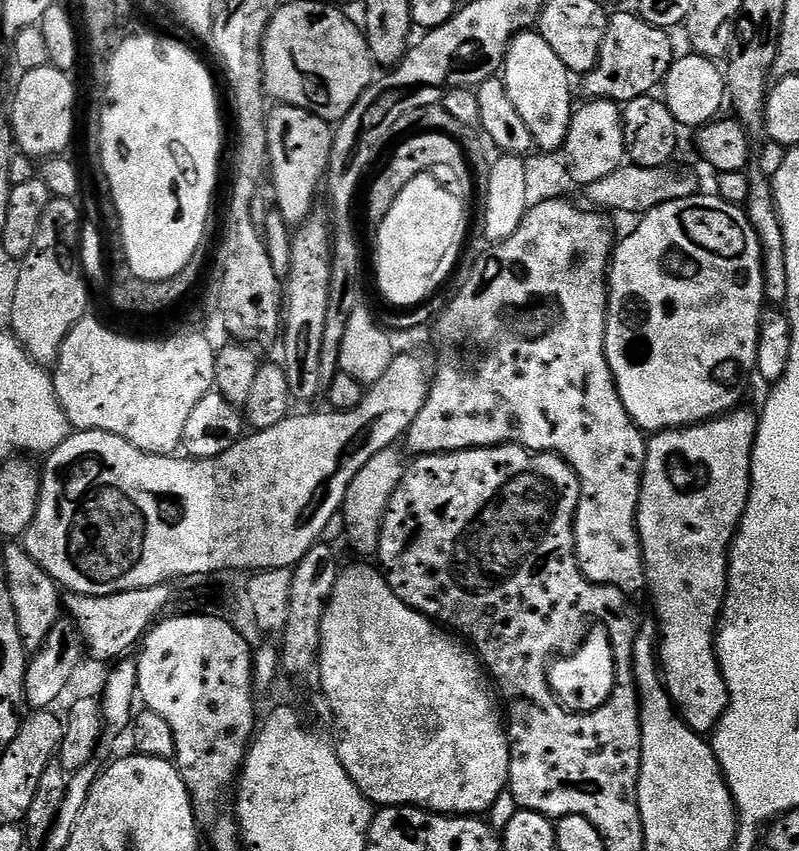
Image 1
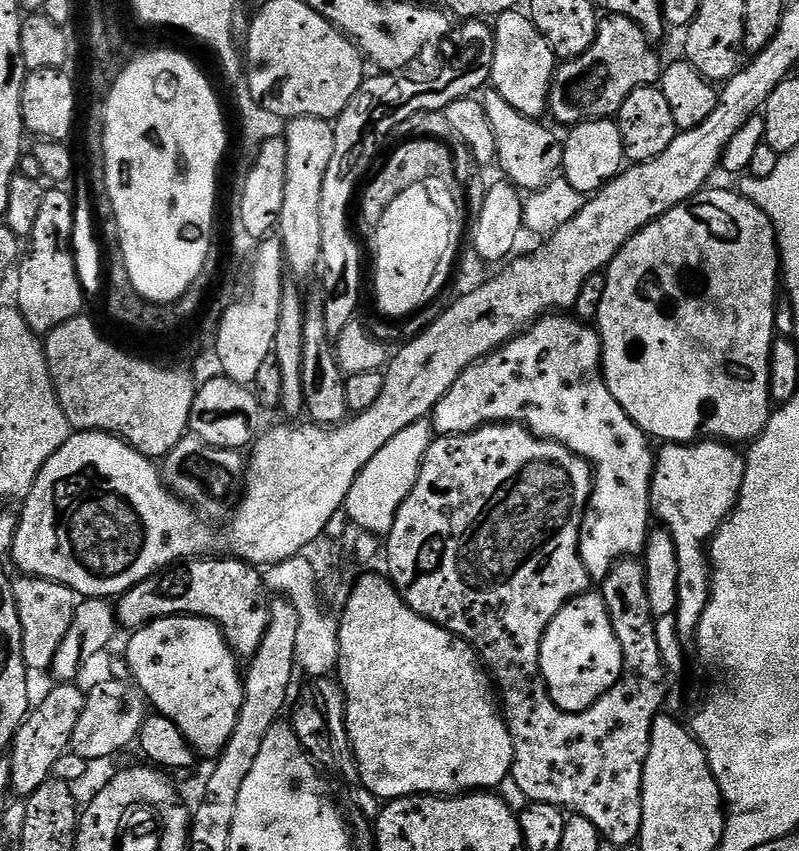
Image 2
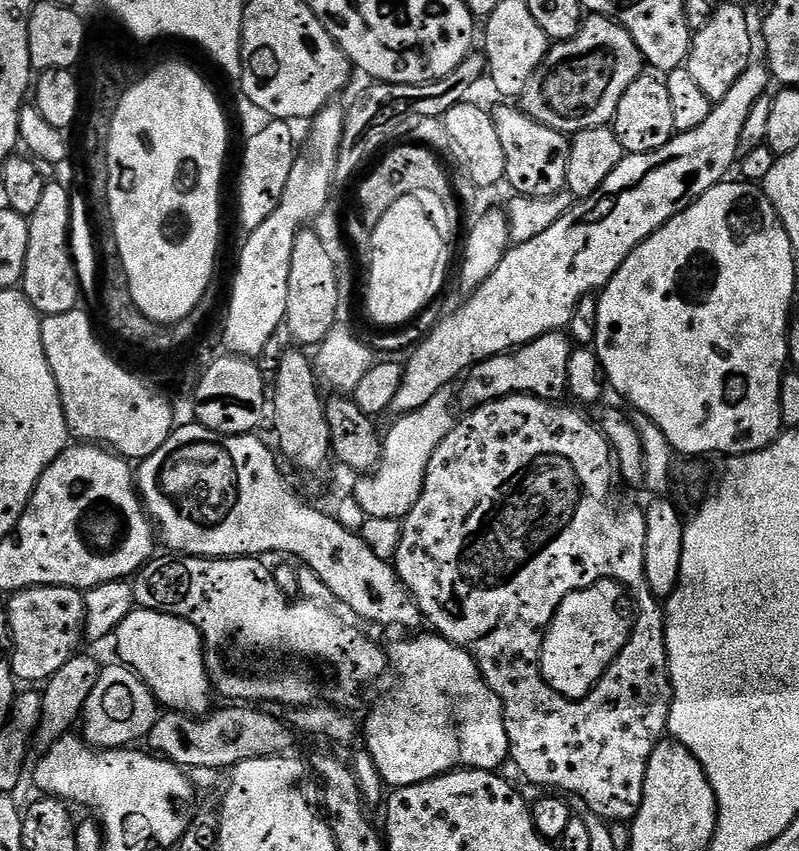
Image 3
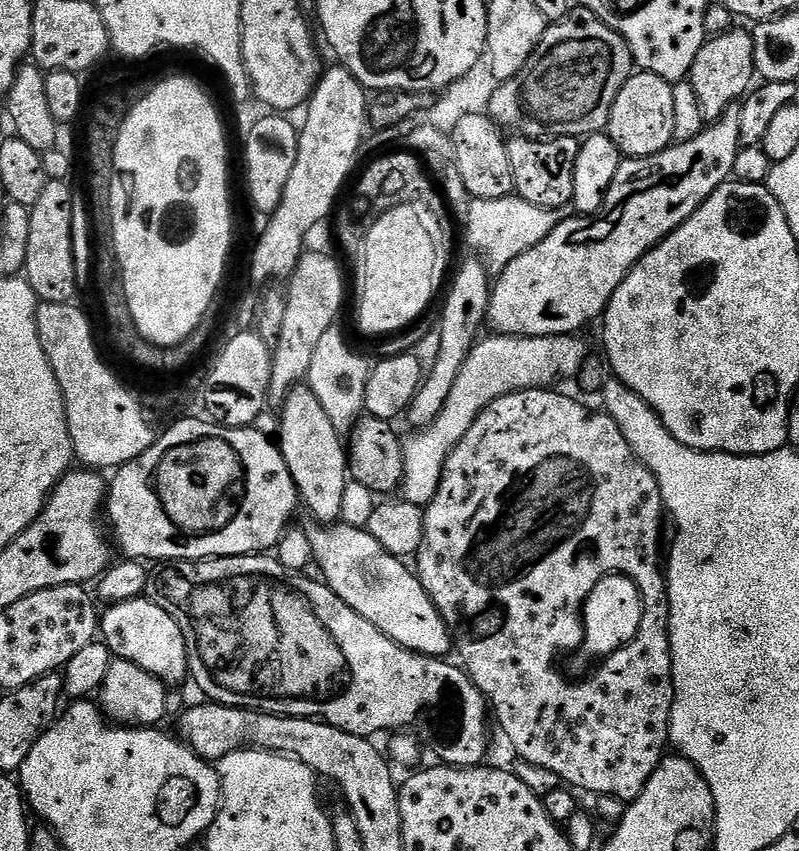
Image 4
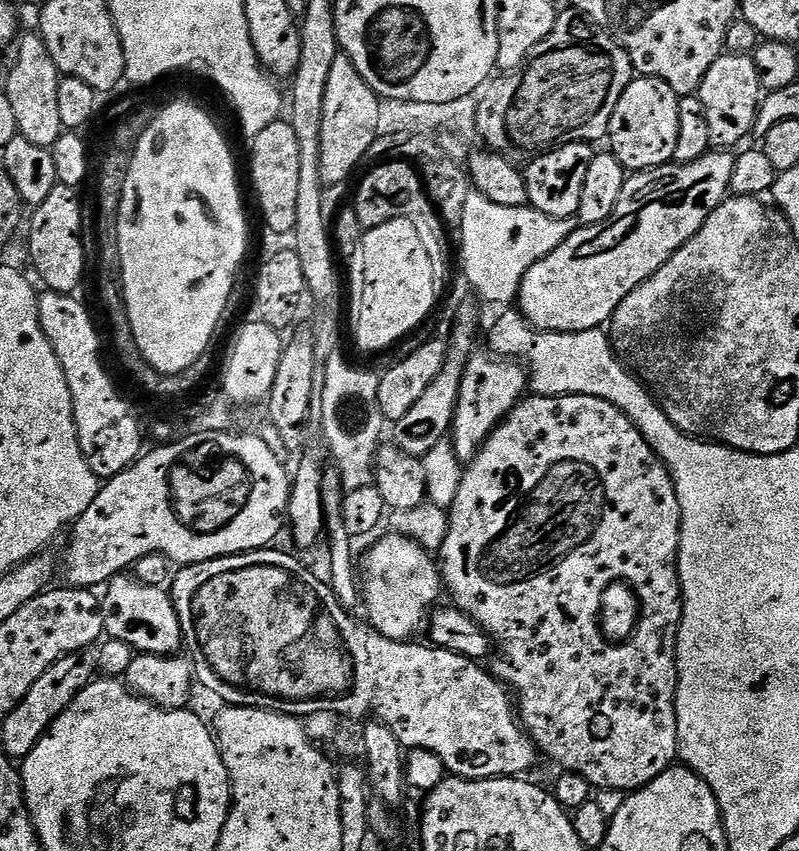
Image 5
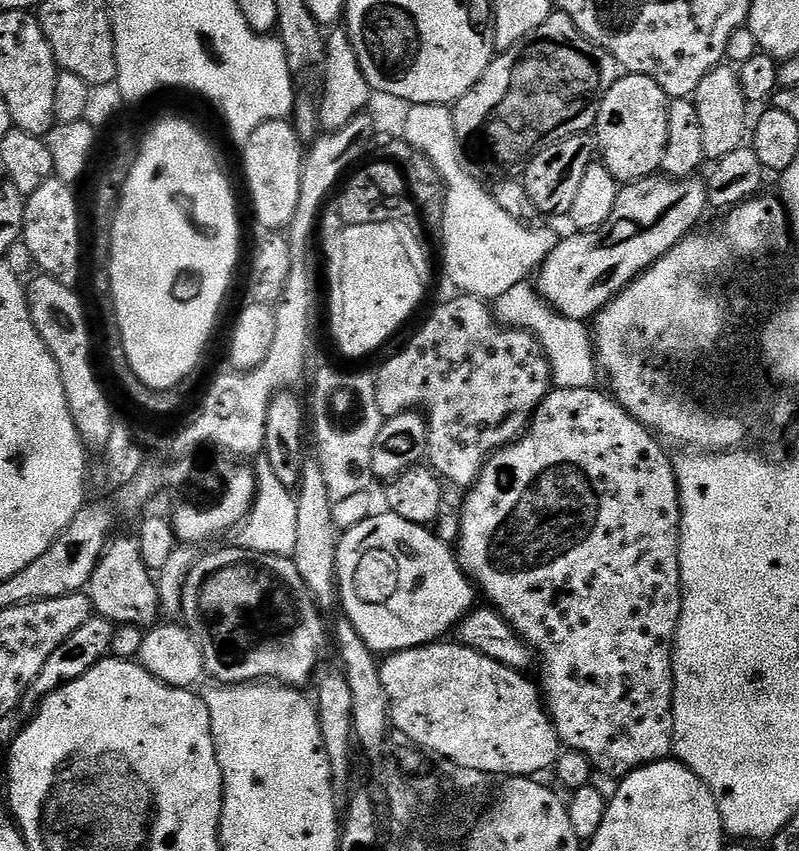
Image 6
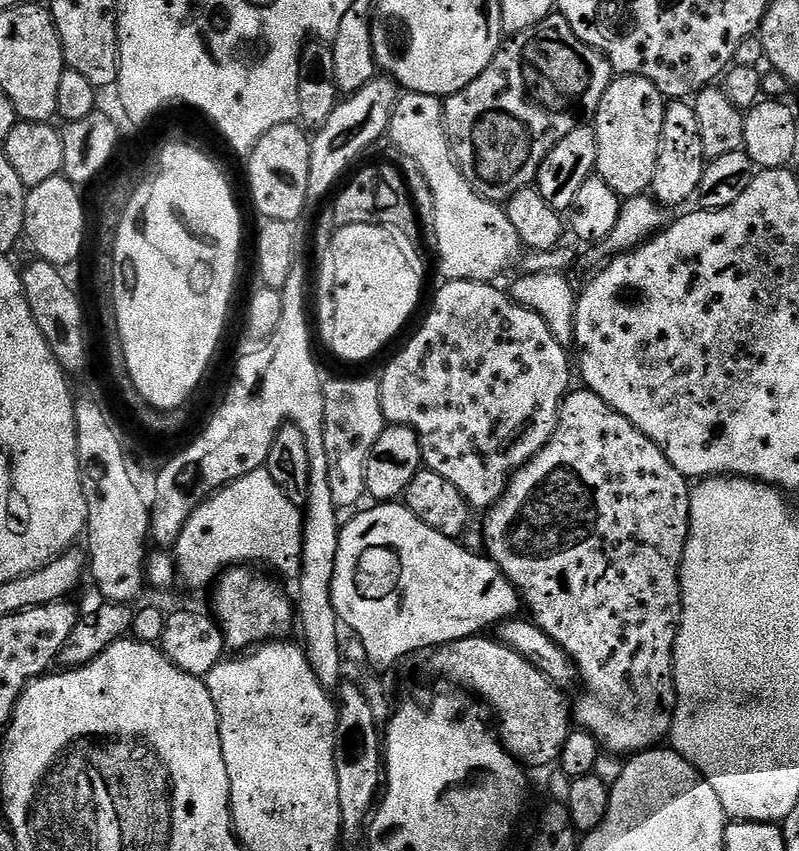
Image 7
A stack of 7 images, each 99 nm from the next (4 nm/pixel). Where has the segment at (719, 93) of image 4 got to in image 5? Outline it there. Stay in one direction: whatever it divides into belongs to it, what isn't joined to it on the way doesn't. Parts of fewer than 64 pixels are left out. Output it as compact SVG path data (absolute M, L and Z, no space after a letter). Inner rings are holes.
M721 54L705 70L700 80L698 95L706 118L708 143L716 150L732 150L735 144L752 130L755 112L762 89L758 82L758 70L748 54Z

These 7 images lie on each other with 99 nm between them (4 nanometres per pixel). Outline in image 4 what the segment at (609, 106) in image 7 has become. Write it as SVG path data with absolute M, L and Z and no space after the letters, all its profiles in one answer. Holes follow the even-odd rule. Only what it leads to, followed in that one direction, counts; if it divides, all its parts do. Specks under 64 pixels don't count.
M639 70L618 90L608 115L606 135L618 146L621 157L653 156L674 140L674 90L666 78Z

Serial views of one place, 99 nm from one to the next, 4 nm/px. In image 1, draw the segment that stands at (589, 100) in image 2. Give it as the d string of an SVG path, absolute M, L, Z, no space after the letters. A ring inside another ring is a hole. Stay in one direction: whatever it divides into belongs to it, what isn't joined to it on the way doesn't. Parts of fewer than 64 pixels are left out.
M613 11L608 18L606 38L602 42L598 62L588 72L583 73L582 76L585 97L594 100L615 100L617 104L623 106L630 103L634 98L642 98L655 93L663 85L664 76L670 70L674 59L672 40L668 36L671 35L665 29L650 26L642 17L636 15L635 11Z

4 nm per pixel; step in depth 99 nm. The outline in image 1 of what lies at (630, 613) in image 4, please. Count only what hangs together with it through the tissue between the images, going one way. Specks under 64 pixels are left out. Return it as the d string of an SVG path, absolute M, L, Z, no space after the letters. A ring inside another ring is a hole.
M602 626L593 627L585 635L583 643L572 653L559 657L547 673L552 695L565 711L580 715L601 708L609 700L616 684L616 663L607 629Z

